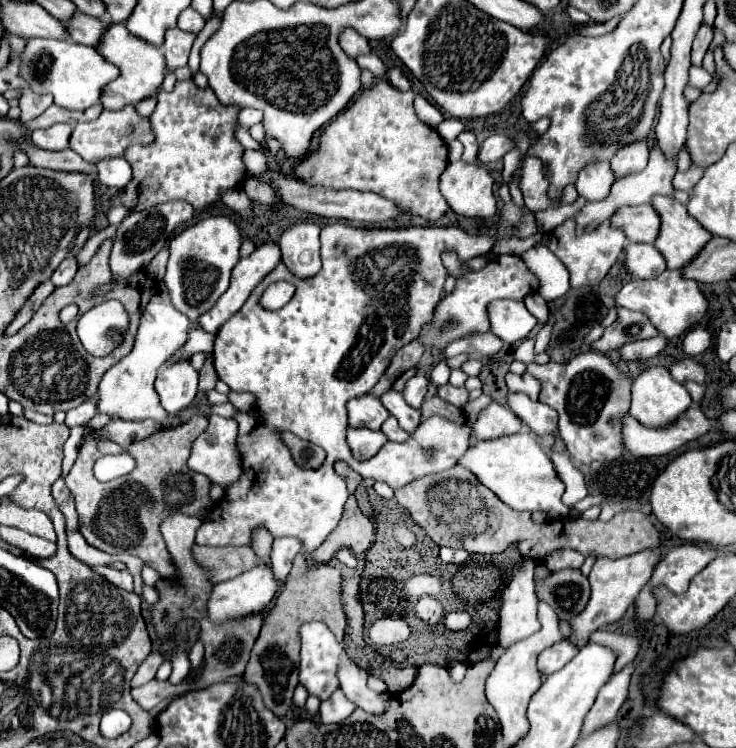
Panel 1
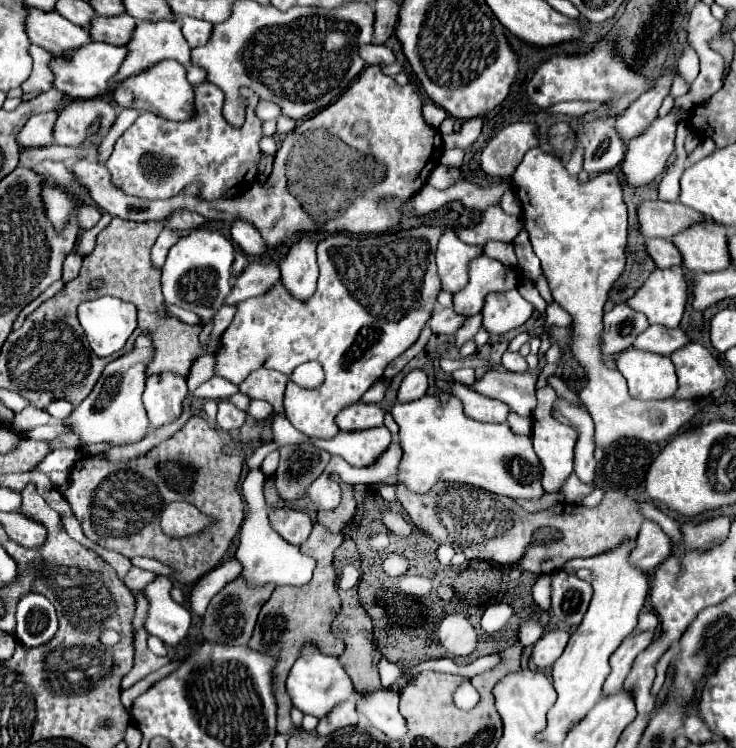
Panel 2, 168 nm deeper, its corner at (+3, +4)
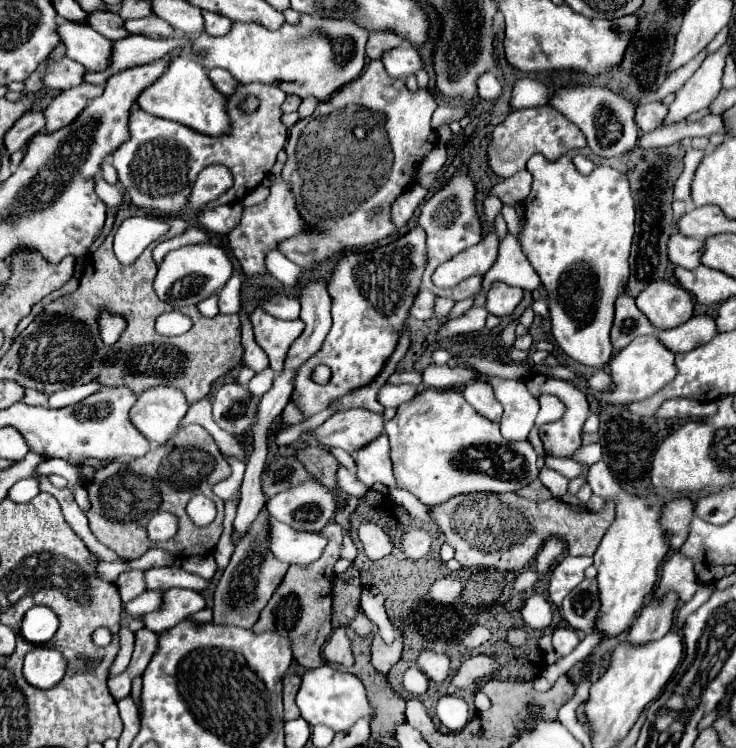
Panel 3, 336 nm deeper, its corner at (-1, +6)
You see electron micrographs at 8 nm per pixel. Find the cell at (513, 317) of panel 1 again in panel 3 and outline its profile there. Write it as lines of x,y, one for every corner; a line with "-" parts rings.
494,282
486,294
486,310
494,316
510,316
522,300
522,288
508,286
504,282

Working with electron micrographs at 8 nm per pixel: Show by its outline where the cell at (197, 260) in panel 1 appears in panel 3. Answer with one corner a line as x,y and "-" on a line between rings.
196,244
172,250
164,256
162,264
158,266
158,274
154,280
154,290
160,300
168,302
172,308
192,306
206,300
210,294
220,290
228,278
232,276
232,260
226,250
218,248
216,244

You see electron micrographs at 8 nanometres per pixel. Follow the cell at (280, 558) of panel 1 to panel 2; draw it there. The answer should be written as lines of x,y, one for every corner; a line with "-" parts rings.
286,504
272,508
270,524
288,544
294,546
300,546
312,532
312,516

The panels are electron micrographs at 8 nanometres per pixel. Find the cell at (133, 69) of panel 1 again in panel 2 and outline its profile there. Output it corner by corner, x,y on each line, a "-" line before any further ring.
164,60
158,62
144,72
122,80
112,90
112,100
122,108
136,108
136,110
150,110
154,114
166,116
168,120
186,120
194,114
194,94
192,84
186,80
186,68
178,62

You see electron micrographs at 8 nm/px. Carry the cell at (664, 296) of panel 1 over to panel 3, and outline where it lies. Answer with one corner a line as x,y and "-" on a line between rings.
668,280
648,284
636,298
640,312
652,322
656,330
670,330
694,314
694,302
688,290

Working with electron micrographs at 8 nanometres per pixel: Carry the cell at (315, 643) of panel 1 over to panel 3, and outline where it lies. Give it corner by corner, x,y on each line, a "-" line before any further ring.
328,664
314,668
314,670
308,670
302,676
302,686
298,690
296,704
300,708
302,718
310,726
324,724
324,726
332,728
334,732
346,732
360,718
366,718
366,720
374,718
374,708
370,706
370,702
366,698
366,690
360,684
360,680
356,676
352,676
348,672
340,672

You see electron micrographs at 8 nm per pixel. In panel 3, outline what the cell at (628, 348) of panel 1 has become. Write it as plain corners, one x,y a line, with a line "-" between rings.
694,316
686,324
680,324
680,328
672,328
668,332
656,332
656,336
672,352
688,352
696,346
710,342
716,334
718,330
712,316

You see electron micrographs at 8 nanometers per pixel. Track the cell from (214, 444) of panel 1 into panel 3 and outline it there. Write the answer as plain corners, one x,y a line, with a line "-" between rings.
236,382
220,386
212,396
214,422
228,434
246,434
256,420
256,410
258,398

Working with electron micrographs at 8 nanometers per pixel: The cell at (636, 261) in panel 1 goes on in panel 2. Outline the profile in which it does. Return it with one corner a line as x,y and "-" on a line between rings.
648,238
644,242
644,248
646,248
648,256
654,260
656,268
670,268
670,266
676,266
676,264
682,264
680,252
676,250
676,246
672,246
670,240

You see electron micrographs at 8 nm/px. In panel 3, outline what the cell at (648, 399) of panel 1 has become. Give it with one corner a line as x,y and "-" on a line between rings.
654,334
638,336
636,340
632,340
626,348
622,348
620,352
616,352
612,356
608,366
610,366
610,376
612,376
612,382
614,382
614,390
604,394
588,388
588,392
598,400
610,404
624,404
624,402
650,398
654,392
658,392
658,388
666,386
676,376
674,354

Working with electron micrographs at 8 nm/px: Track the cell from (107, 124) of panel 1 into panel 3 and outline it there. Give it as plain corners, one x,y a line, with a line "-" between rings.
80,84
76,88
68,88
60,92
44,110
46,118
46,132
52,132
56,128
62,128
76,120
76,116
86,108
86,104
100,96
104,90
104,84

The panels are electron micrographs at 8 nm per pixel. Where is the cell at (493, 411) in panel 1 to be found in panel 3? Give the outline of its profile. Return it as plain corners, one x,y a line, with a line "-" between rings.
470,382
464,388
464,398
466,402
484,418
492,420
492,422
500,422
502,418
502,404
494,398
492,386
488,382

